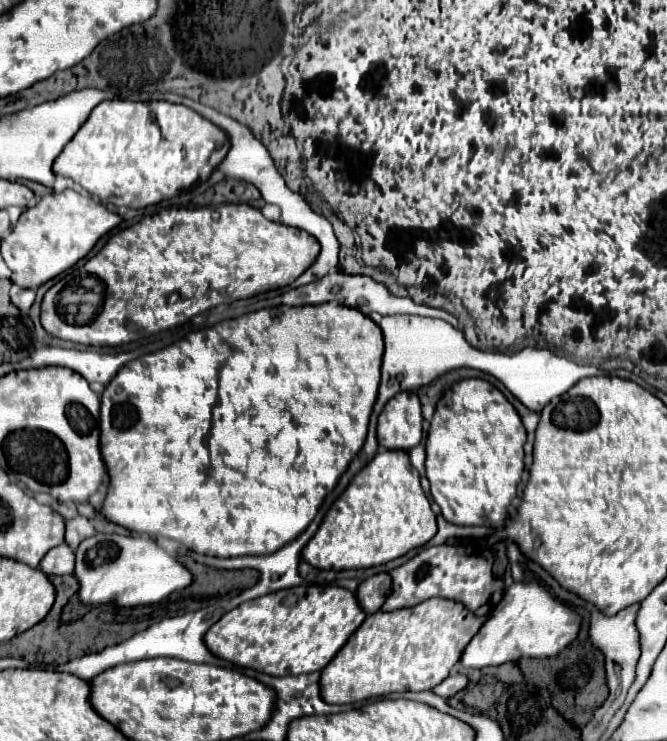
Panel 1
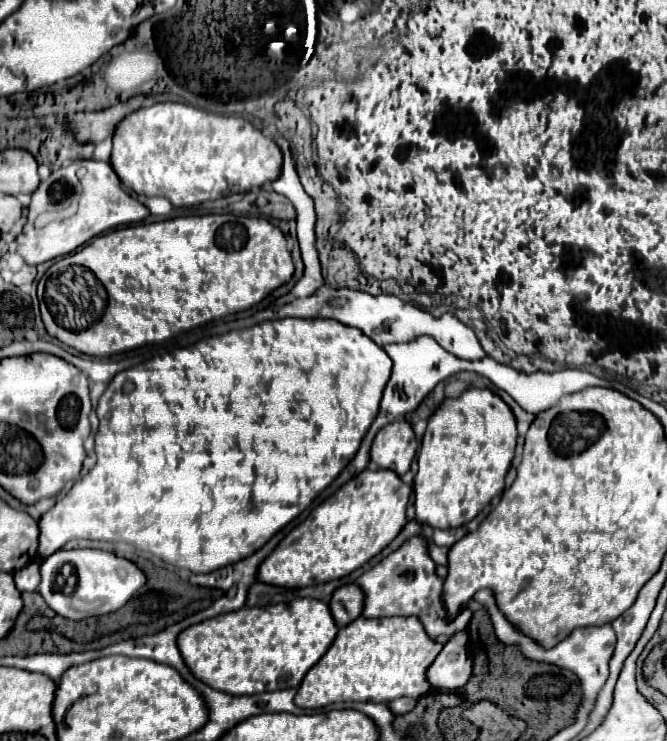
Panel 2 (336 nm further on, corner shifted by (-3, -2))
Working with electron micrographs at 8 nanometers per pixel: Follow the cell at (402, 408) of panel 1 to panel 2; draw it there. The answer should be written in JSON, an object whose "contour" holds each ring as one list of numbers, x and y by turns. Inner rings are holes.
{"contour":[[401,419,385,425,385,429,375,435,371,447,371,461,375,461,383,469,391,469,403,475,409,471,417,447,419,443,411,423]]}

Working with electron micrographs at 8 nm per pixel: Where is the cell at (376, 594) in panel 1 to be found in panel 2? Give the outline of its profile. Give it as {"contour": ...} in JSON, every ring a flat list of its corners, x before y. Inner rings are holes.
{"contour":[[357,583,339,587,329,603,333,619,339,627,345,627,351,621,355,621,363,613,363,605,365,605,365,595,361,587,357,587]]}

